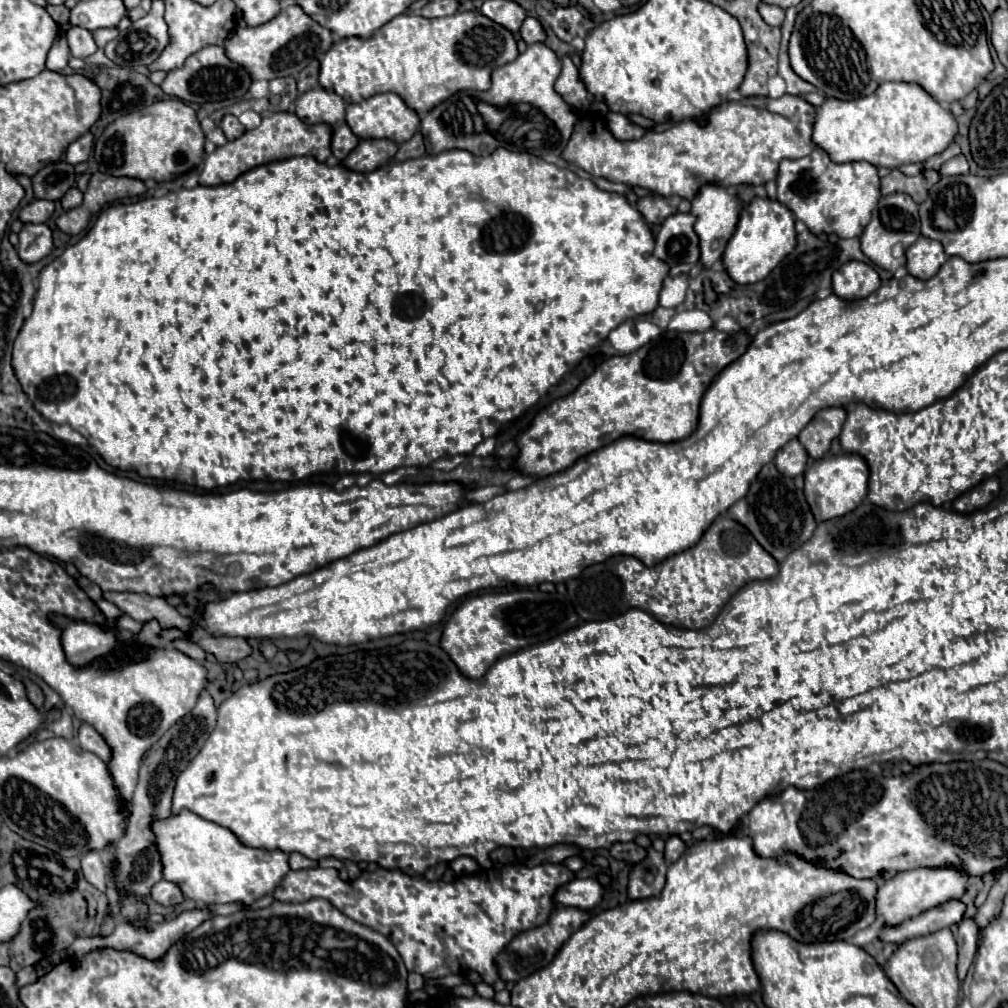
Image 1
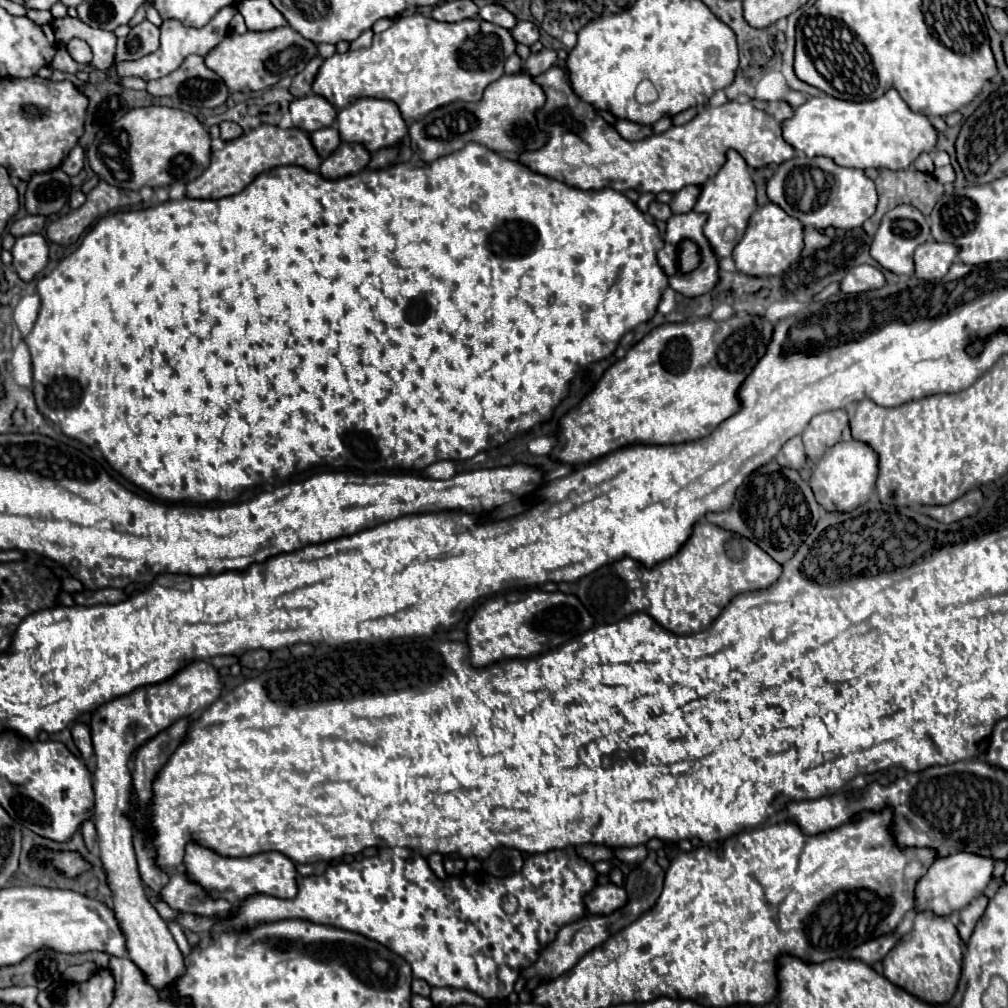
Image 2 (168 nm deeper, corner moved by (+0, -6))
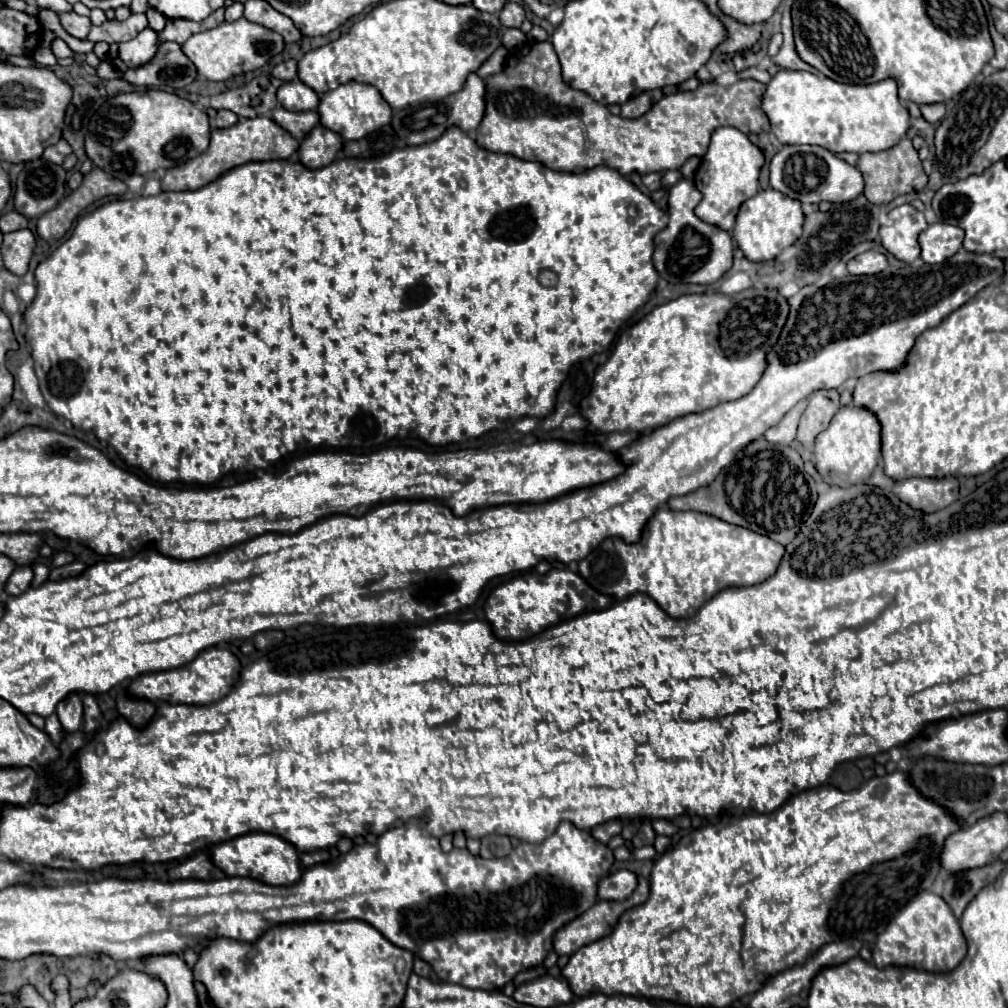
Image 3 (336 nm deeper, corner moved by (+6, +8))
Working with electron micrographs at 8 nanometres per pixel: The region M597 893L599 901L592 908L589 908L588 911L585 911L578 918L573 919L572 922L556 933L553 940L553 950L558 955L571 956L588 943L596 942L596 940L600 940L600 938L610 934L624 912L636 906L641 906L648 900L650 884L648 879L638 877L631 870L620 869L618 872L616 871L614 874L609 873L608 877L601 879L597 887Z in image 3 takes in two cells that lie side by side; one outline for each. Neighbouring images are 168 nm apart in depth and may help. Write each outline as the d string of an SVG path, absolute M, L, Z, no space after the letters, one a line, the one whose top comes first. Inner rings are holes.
M620 869L614 874L601 879L597 893L599 899L608 901L622 901L630 897L638 887L639 877L631 870Z
M639 877L638 887L634 890L633 894L630 897L625 898L622 901L608 901L599 899L592 908L589 908L588 911L585 911L584 914L578 916L570 922L564 928L560 929L556 933L553 940L553 950L558 955L572 955L576 953L577 950L580 950L581 947L586 946L588 943L596 942L600 938L604 938L607 934L610 934L612 930L616 927L619 922L619 918L627 910L635 908L636 906L641 906L648 900L650 895L650 884L649 880Z

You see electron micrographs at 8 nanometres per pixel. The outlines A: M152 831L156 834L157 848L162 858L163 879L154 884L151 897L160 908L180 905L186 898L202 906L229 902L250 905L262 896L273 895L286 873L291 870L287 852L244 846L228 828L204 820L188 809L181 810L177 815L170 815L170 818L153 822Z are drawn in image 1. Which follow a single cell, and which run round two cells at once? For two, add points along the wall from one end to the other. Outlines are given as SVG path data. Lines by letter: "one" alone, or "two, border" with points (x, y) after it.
A: two, border (163, 879), (173, 881), (185, 898)

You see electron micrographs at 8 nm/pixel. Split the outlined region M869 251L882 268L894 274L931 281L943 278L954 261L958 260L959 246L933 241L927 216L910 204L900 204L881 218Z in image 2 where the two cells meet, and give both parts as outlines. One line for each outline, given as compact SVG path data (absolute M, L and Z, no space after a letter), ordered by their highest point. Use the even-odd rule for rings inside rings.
M900 204L881 218L878 231L870 243L870 256L886 270L901 277L914 275L913 254L920 244L931 241L930 224L927 216L910 204Z
M933 240L920 244L913 254L913 277L928 281L943 278L954 261L958 260L958 252L959 246L954 244Z

